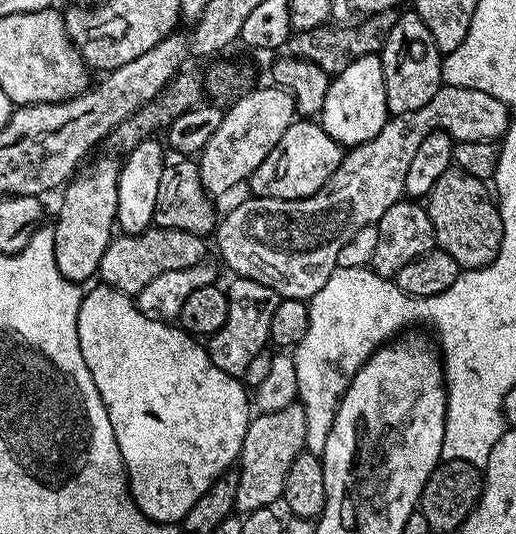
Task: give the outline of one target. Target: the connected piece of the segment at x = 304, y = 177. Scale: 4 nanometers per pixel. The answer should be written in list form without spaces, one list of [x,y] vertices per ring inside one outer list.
[[[296,120],[289,128],[285,128],[285,136],[277,140],[273,152],[261,160],[261,164],[251,174],[249,179],[250,193],[256,198],[280,198],[281,200],[297,200],[308,198],[318,192],[321,187],[327,185],[327,181],[337,172],[337,168],[343,163],[344,147],[339,145],[329,132],[325,132],[322,125],[315,120]]]

